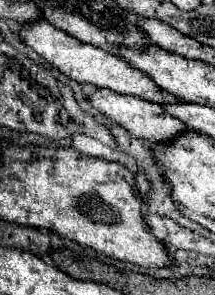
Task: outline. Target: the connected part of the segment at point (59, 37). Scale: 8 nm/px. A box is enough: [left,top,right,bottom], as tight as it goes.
[19,20,177,104]

